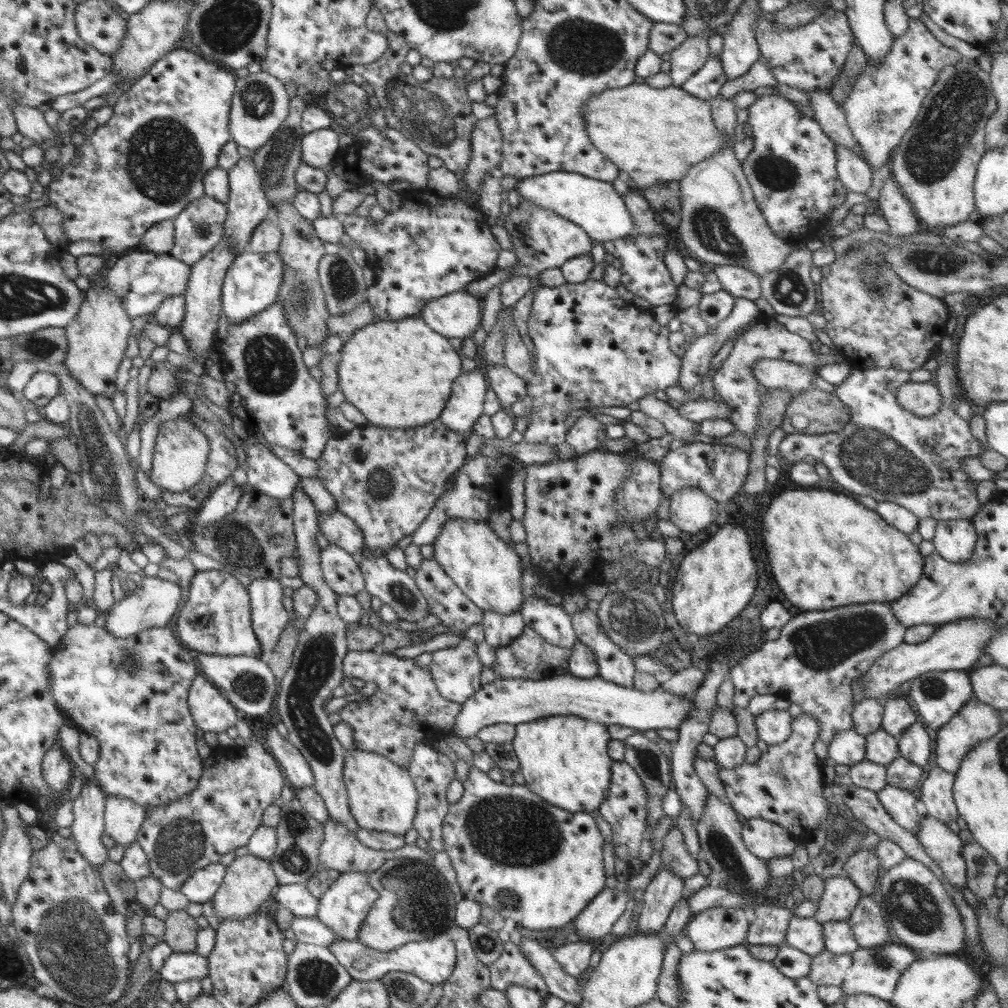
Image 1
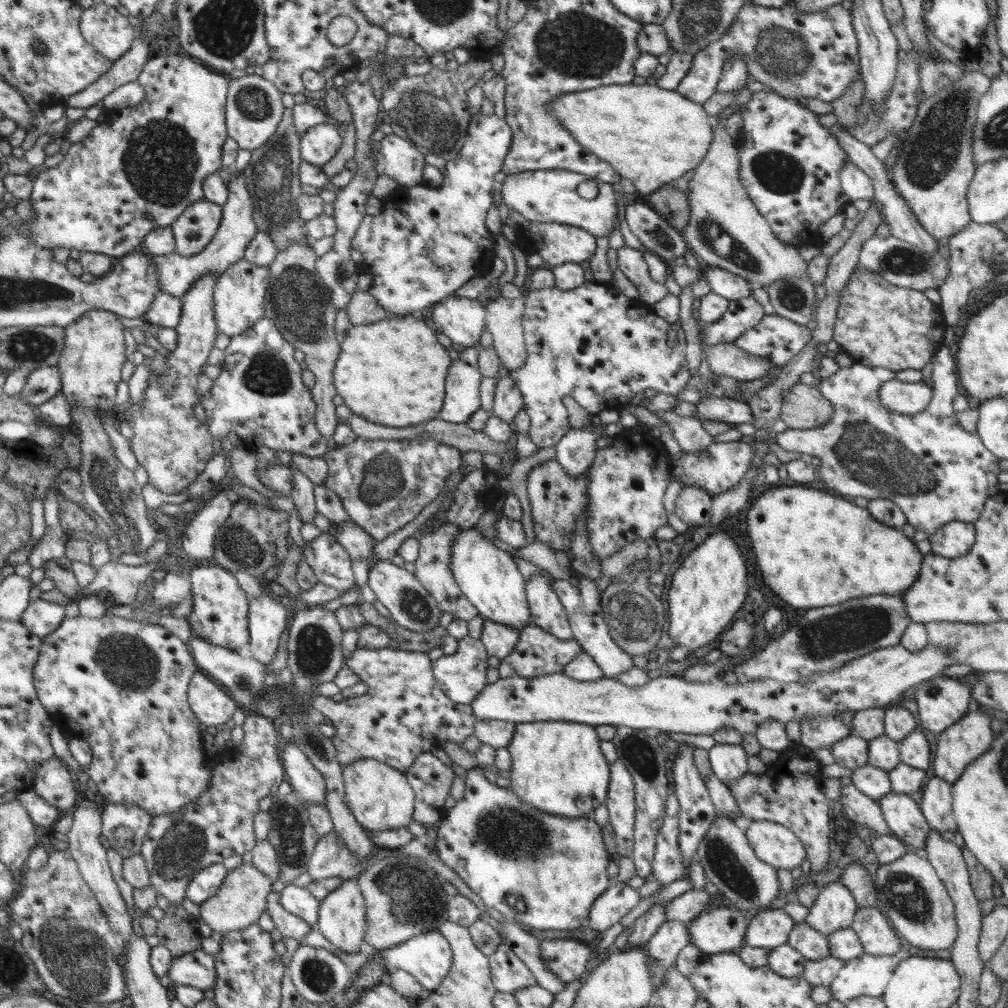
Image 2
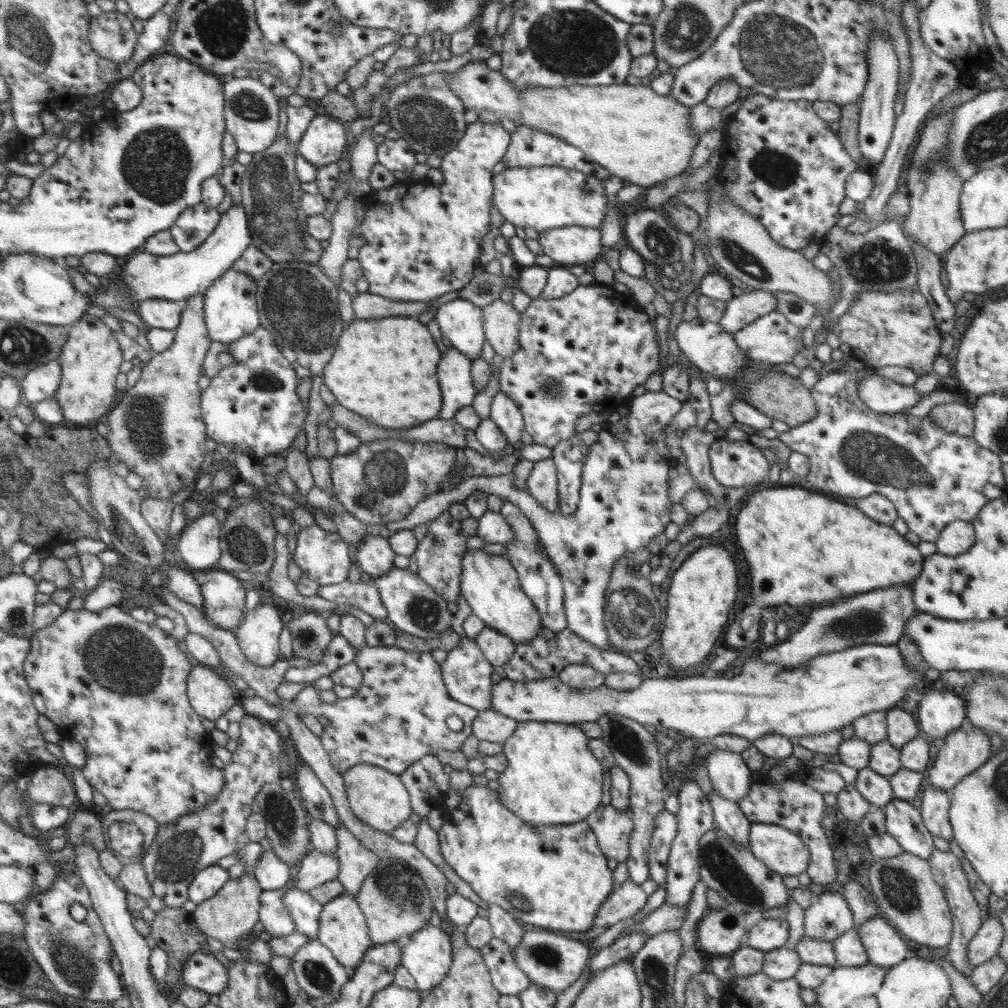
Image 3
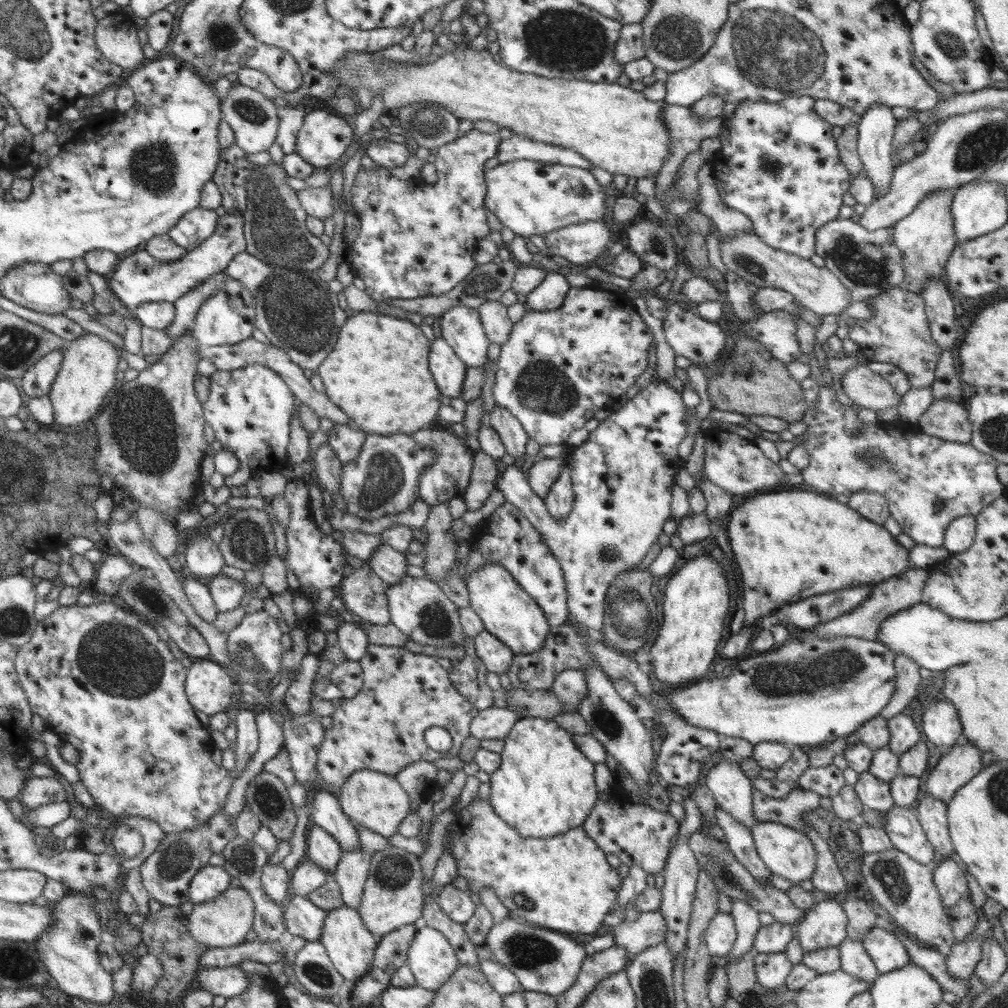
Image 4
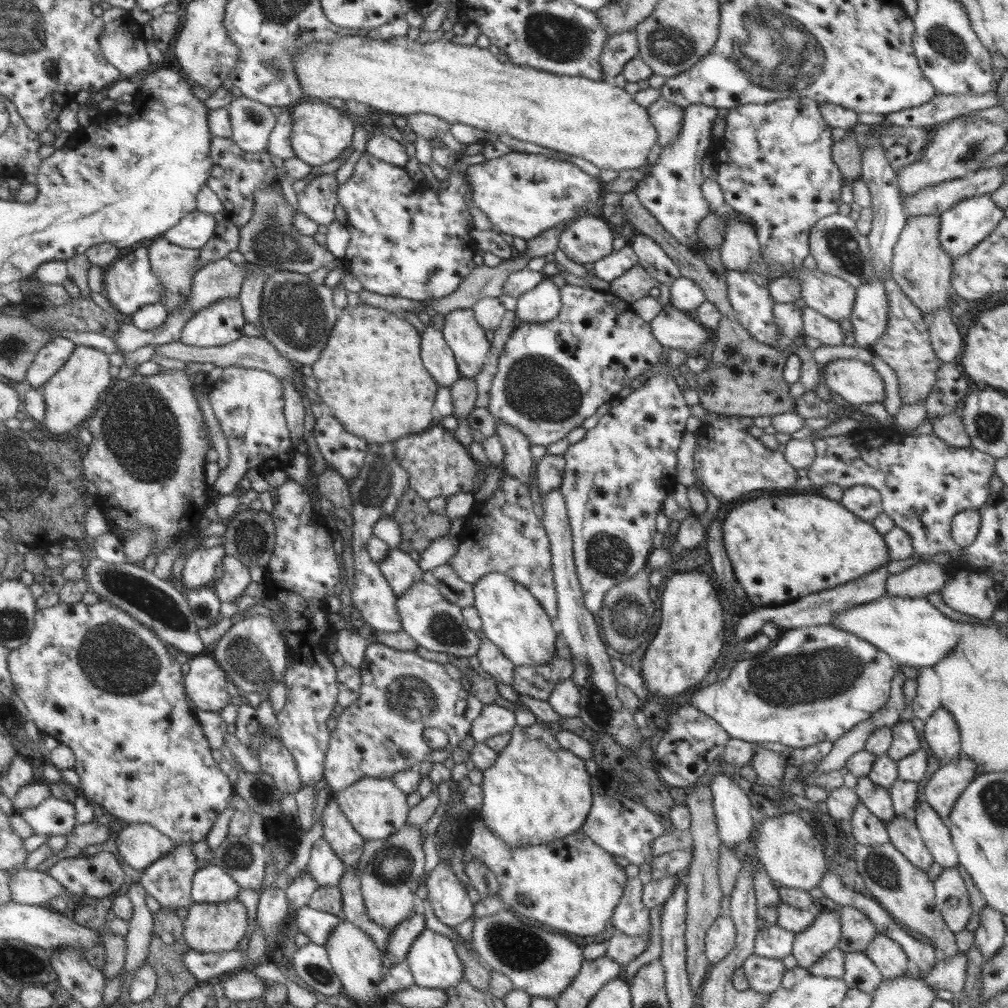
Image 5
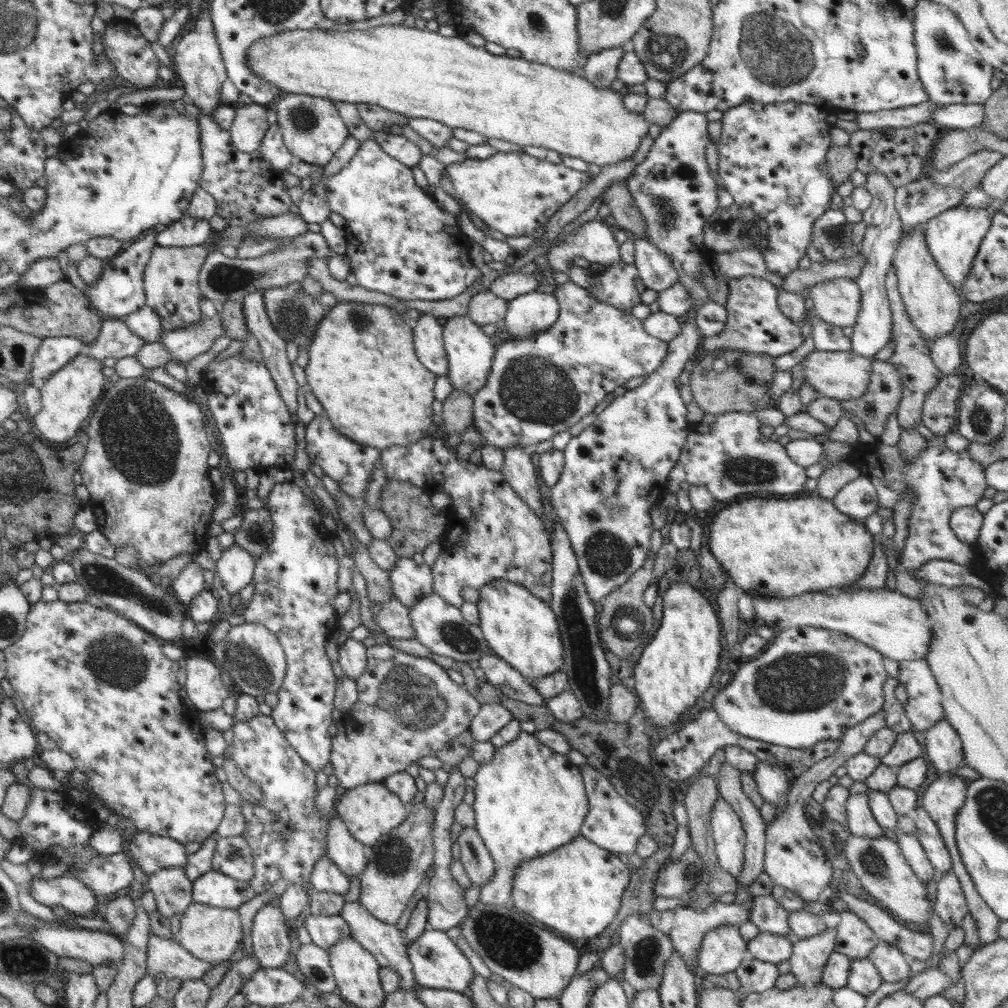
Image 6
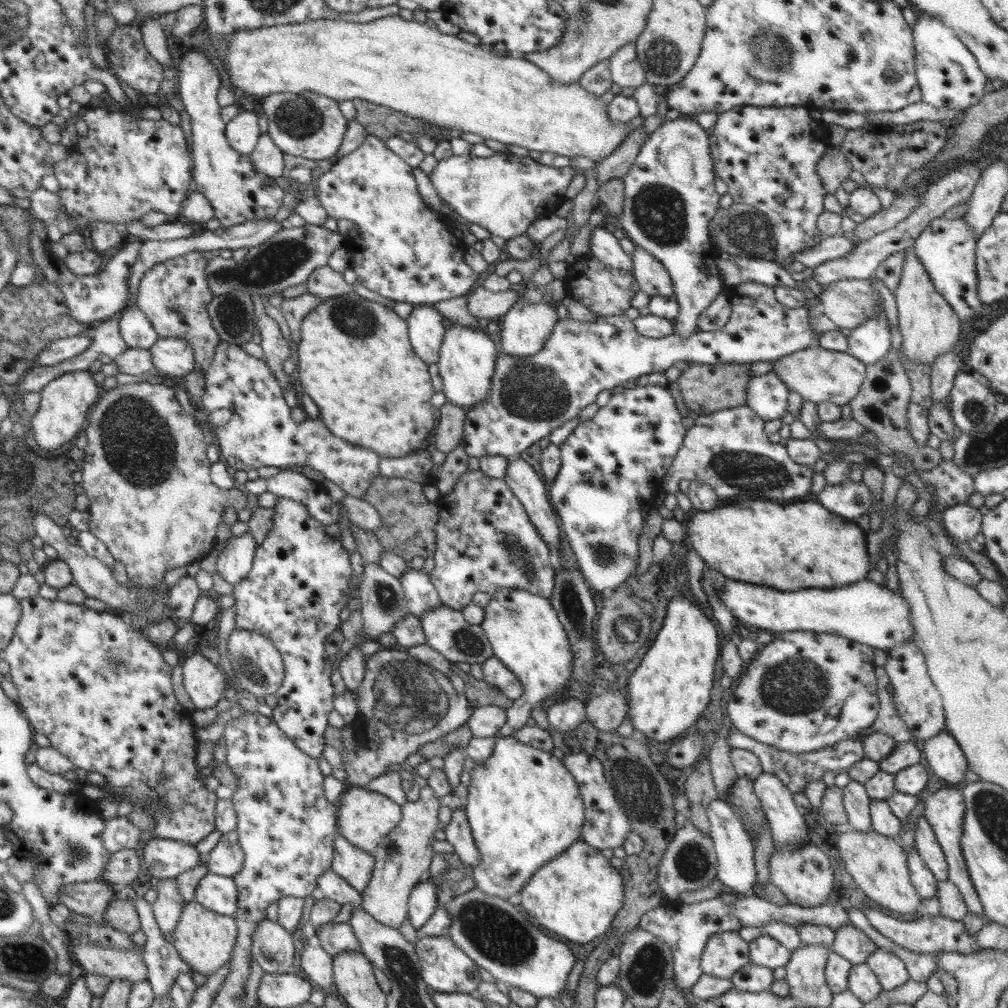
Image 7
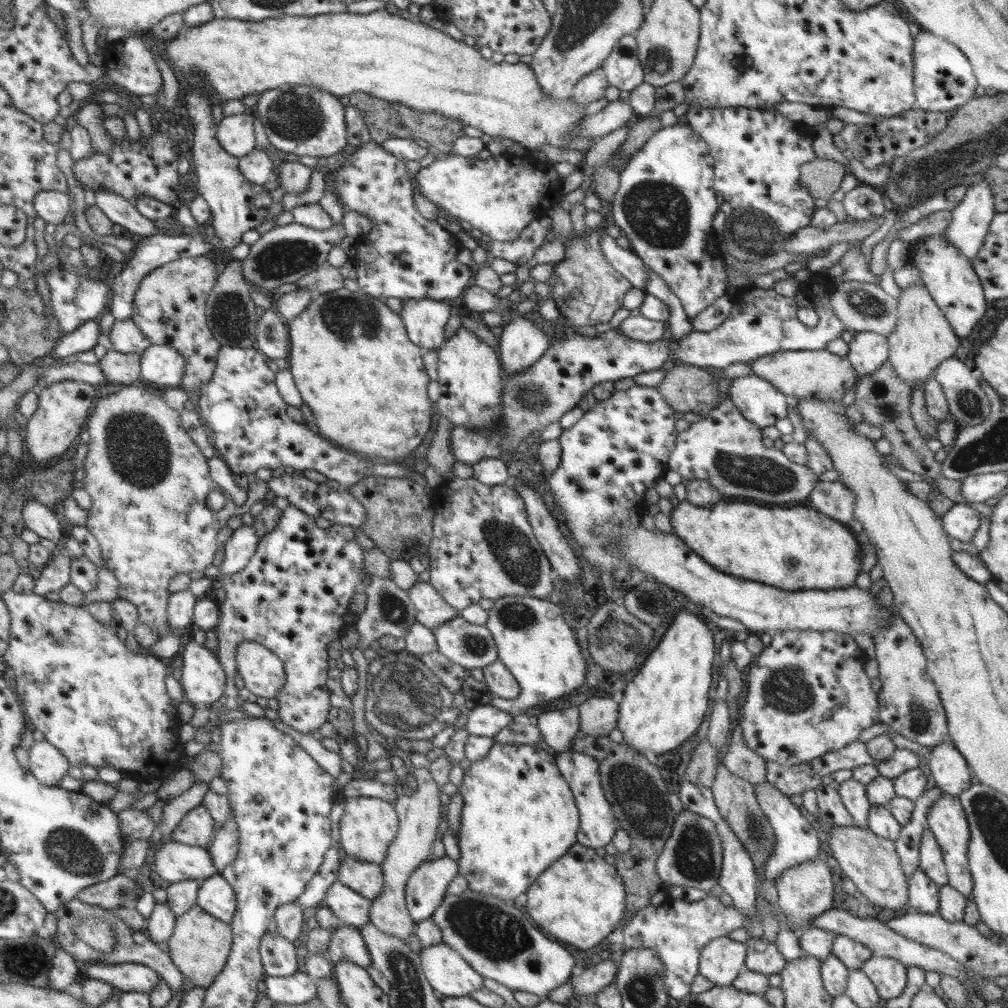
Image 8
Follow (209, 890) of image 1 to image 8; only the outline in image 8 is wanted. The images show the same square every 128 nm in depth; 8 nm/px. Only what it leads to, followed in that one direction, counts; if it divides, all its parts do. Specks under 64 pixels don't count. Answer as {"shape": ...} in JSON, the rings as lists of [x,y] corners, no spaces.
{"shape":[[[214,874],[200,882],[196,905],[230,925],[236,912],[237,898],[228,881]]]}

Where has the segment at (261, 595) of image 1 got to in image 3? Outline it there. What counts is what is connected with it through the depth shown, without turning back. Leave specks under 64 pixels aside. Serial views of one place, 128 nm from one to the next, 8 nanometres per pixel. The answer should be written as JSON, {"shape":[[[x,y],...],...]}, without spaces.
{"shape":[[[259,605],[244,616],[234,636],[250,662],[268,668],[280,656],[279,636],[284,626],[284,613],[279,607]]]}

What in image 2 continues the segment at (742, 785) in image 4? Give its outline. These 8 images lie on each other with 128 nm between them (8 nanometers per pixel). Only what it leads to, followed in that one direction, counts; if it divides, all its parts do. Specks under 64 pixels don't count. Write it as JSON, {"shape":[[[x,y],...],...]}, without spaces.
{"shape":[[[716,743],[707,751],[713,774],[728,788],[731,780],[749,770],[748,756],[739,744]]]}

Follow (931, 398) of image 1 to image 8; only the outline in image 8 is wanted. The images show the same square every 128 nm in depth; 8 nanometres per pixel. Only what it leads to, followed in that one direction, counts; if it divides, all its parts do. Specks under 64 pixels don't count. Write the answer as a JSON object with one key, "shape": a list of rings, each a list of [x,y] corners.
{"shape":[[[828,349],[822,350],[807,350],[807,351],[778,351],[773,354],[767,354],[761,356],[752,362],[748,362],[752,365],[753,374],[762,377],[762,380],[770,382],[776,390],[780,390],[782,394],[787,398],[788,405],[792,402],[802,400],[803,398],[812,398],[817,396],[822,400],[842,400],[844,394],[854,391],[856,388],[856,380],[859,378],[859,374],[855,371],[855,368],[851,365],[851,362],[846,357],[832,354]]]}

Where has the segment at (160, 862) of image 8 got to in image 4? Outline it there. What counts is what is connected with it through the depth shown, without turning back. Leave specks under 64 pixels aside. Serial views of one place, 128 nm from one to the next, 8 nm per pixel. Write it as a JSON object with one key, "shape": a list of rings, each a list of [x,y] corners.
{"shape":[[[144,817],[120,818],[120,822],[139,832],[143,840],[143,849],[138,856],[133,856],[132,858],[117,857],[124,871],[134,870],[144,864],[146,857],[150,856],[150,853],[153,853],[155,848],[158,848],[165,832],[157,822]]]}

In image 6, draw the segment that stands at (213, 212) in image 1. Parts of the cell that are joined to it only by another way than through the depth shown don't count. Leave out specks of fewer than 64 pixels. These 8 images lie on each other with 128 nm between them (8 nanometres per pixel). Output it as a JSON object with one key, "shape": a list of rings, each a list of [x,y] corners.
{"shape":[[[188,214],[175,220],[166,227],[160,227],[156,232],[156,245],[162,247],[198,247],[207,245],[213,237],[214,230],[207,220],[199,219]]]}

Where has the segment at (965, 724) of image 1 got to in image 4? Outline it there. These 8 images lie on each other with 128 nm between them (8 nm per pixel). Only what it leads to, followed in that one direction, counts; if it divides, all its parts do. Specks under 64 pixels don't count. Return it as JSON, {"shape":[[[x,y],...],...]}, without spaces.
{"shape":[[[962,735],[953,747],[942,751],[936,767],[928,775],[926,790],[948,804],[954,793],[982,768],[981,750]]]}

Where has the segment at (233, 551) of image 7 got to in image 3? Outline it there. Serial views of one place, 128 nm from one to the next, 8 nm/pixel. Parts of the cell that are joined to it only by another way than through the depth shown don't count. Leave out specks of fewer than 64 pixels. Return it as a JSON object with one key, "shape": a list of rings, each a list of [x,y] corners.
{"shape":[[[220,568],[197,571],[195,576],[204,597],[206,621],[218,629],[235,631],[244,613],[248,584]]]}

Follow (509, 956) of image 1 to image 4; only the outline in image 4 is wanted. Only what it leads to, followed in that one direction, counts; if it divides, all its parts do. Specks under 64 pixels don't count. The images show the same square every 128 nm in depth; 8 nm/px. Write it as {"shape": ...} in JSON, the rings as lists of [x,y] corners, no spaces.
{"shape":[[[484,943],[478,947],[479,950],[476,951],[476,954],[479,960],[479,969],[500,996],[516,991],[521,992],[524,989],[514,972],[501,965],[491,955],[492,951]]]}

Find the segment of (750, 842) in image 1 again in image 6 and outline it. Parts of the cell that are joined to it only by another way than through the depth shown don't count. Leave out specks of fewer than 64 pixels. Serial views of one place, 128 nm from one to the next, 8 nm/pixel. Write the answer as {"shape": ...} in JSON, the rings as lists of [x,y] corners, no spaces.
{"shape":[[[882,710],[875,712],[873,716],[866,718],[857,726],[847,729],[838,740],[838,748],[832,756],[815,762],[811,768],[807,768],[796,778],[787,794],[787,807],[775,816],[765,828],[765,858],[764,872],[770,876],[773,883],[783,886],[803,898],[806,903],[818,900],[820,892],[824,890],[832,880],[833,869],[825,857],[819,843],[819,838],[811,827],[808,819],[807,801],[812,798],[813,790],[825,780],[835,774],[840,766],[855,754],[862,752],[868,739],[878,730],[886,727]]]}

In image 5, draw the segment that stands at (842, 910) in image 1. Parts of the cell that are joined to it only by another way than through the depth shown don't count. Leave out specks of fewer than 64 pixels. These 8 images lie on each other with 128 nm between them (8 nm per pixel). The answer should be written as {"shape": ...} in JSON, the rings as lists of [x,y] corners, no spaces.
{"shape":[[[827,908],[816,912],[814,922],[805,931],[795,933],[791,954],[798,961],[797,966],[808,970],[829,950],[838,946],[841,932],[838,912]]]}

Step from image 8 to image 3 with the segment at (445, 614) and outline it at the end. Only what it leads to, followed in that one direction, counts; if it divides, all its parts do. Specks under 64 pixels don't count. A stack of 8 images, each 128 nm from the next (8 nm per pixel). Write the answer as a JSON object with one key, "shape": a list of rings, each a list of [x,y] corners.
{"shape":[[[372,533],[364,535],[355,552],[357,565],[372,578],[386,574],[394,567],[396,556],[387,538]]]}

